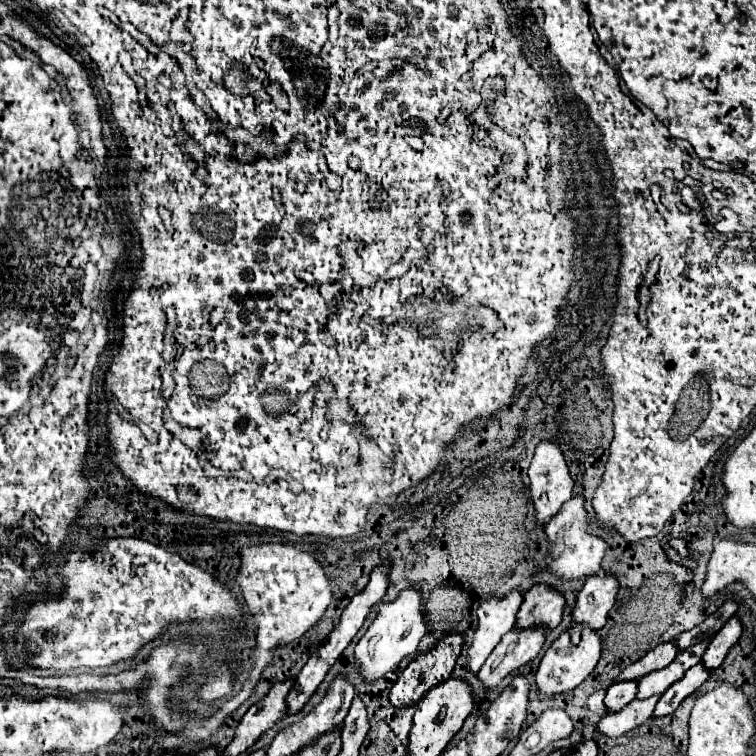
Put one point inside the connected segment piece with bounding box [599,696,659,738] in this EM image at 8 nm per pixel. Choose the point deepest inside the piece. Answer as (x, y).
(636, 713)

